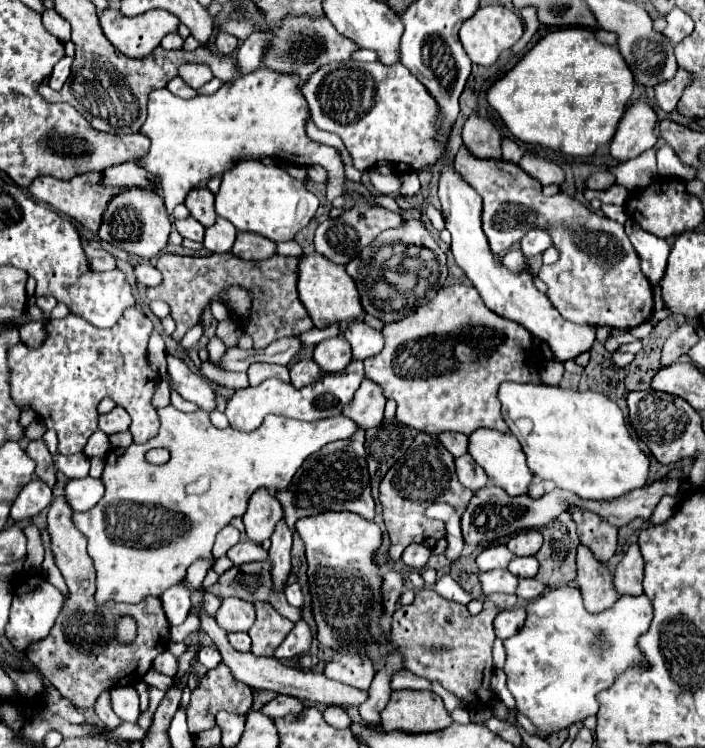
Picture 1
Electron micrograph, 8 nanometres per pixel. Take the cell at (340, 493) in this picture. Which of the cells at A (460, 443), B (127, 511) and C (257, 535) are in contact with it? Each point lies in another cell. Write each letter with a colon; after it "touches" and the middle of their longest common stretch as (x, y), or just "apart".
A: apart
B: touches (312, 454)
C: touches (279, 504)

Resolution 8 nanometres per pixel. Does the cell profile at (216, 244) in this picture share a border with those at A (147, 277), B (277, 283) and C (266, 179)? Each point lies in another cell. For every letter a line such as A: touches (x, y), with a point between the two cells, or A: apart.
A: apart
B: touches (220, 253)
C: touches (229, 222)

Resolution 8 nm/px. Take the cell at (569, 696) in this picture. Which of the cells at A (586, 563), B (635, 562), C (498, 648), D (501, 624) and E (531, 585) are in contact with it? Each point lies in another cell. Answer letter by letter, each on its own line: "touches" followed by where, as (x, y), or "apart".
A: touches (585, 606)
B: touches (632, 594)
C: touches (505, 654)
D: touches (523, 623)
E: touches (537, 597)

